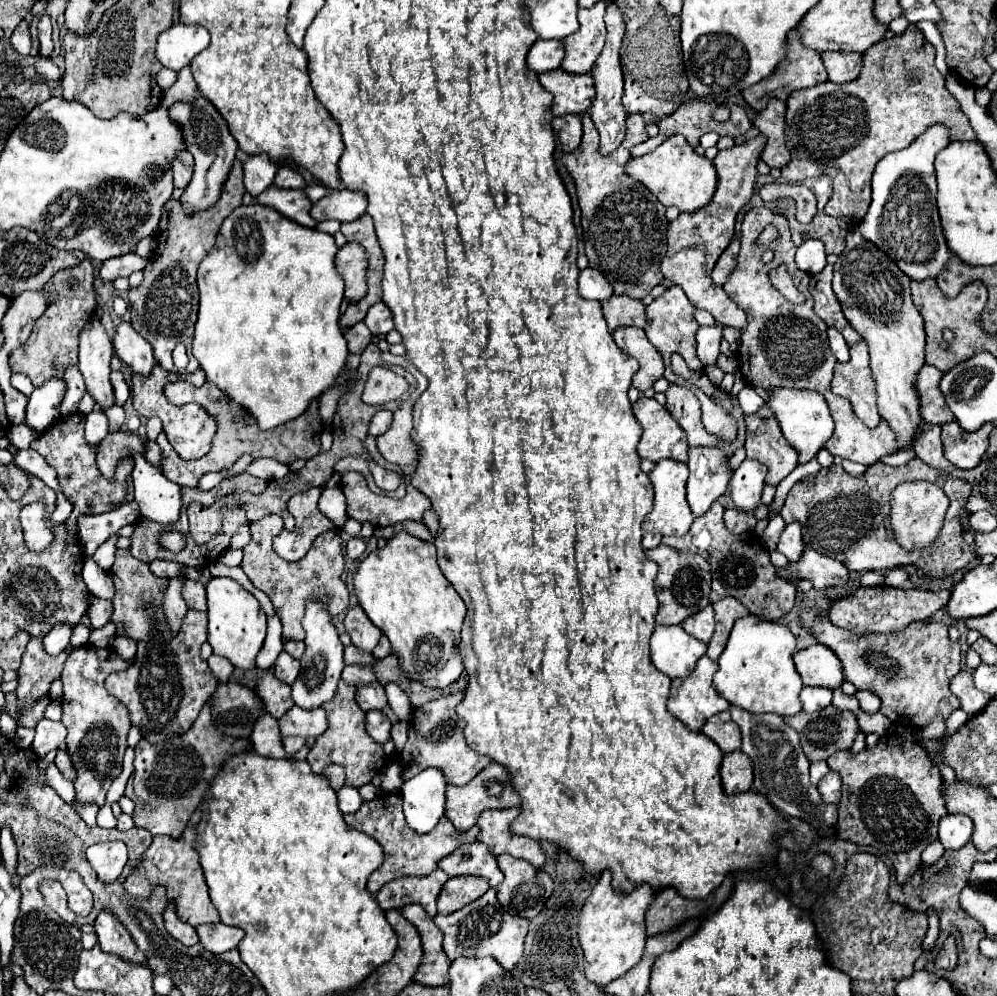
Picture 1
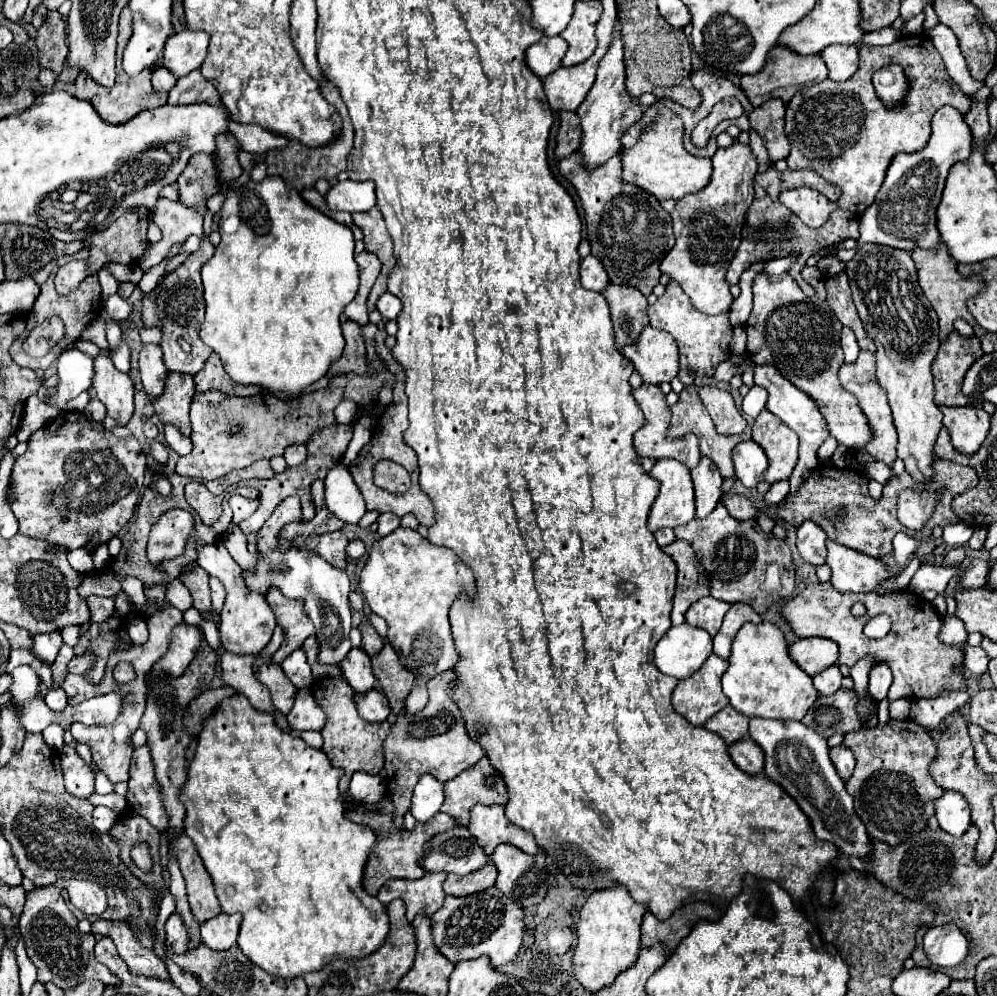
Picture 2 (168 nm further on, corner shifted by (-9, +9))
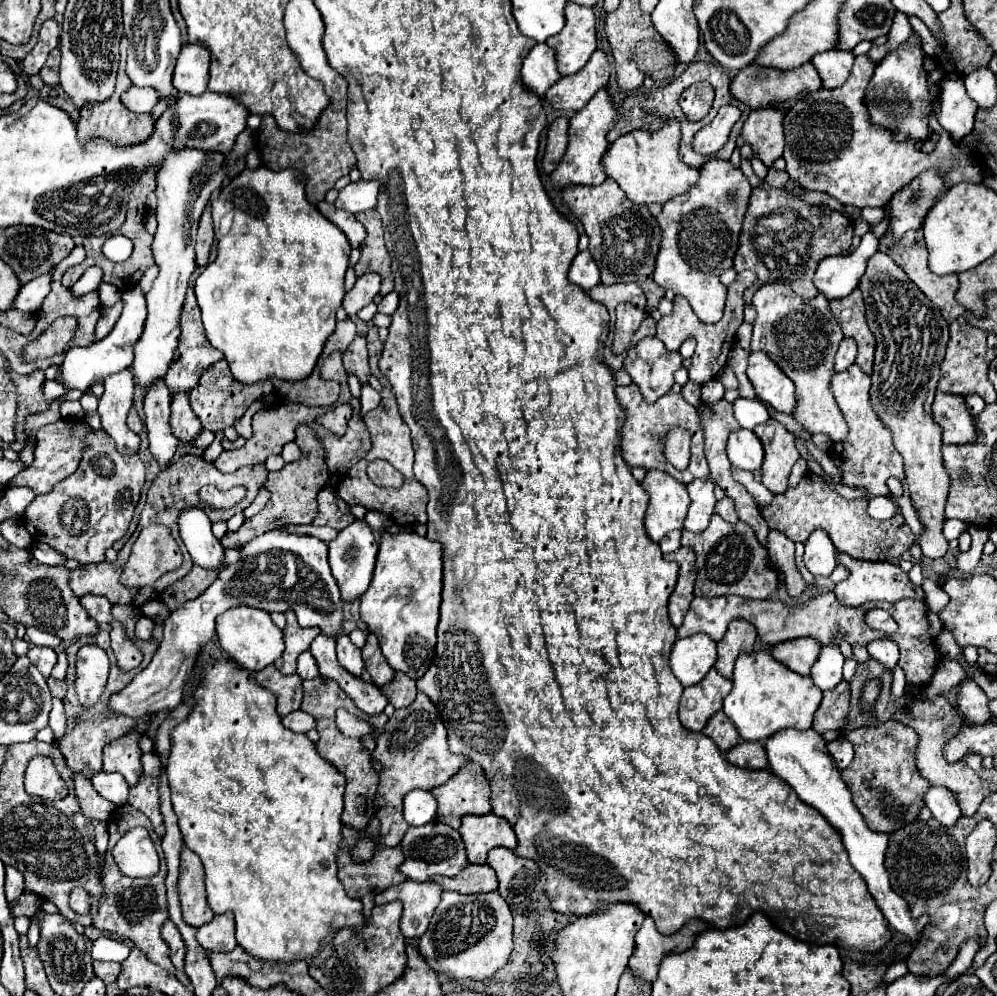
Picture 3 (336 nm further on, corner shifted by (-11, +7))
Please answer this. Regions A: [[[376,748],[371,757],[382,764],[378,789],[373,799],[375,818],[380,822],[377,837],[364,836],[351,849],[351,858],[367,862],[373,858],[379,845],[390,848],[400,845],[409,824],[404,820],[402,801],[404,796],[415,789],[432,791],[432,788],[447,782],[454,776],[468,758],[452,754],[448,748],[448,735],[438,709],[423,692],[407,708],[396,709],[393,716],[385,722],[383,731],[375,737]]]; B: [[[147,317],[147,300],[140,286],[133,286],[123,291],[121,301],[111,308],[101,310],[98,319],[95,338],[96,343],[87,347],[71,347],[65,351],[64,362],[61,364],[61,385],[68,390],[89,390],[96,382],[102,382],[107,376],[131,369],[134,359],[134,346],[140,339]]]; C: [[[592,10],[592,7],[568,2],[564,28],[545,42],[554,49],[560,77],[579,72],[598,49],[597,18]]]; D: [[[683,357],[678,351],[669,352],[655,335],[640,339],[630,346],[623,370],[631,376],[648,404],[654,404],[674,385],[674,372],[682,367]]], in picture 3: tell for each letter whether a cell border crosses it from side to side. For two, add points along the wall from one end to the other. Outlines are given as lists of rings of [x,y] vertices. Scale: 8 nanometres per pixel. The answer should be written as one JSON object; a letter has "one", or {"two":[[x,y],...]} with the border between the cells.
{"A":"one","B":{"two":[[121,300],[123,306],[115,324],[106,335],[97,341]]},"C":"one","D":"one"}

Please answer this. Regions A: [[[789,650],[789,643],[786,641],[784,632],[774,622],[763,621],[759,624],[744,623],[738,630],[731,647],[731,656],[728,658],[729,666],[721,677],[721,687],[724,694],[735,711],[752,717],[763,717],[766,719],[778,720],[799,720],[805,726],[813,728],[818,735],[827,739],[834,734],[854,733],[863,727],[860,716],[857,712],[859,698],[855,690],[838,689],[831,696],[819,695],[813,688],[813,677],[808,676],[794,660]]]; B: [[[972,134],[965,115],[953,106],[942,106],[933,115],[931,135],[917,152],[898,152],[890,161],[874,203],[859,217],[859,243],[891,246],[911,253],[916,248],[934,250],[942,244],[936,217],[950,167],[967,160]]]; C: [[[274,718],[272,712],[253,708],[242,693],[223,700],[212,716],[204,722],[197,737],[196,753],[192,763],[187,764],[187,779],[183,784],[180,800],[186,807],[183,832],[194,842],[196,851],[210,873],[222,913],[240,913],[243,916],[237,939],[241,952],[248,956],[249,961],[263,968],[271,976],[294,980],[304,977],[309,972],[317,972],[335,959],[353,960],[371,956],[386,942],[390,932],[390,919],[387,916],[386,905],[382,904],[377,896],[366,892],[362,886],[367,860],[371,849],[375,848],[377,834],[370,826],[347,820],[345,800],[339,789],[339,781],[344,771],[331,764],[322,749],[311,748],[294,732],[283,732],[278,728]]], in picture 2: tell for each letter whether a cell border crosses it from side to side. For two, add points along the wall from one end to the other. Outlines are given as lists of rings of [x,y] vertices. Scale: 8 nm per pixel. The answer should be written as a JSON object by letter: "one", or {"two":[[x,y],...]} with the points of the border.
{"A":{"two":[[819,695],[808,708],[801,720]]},"B":"one","C":"one"}

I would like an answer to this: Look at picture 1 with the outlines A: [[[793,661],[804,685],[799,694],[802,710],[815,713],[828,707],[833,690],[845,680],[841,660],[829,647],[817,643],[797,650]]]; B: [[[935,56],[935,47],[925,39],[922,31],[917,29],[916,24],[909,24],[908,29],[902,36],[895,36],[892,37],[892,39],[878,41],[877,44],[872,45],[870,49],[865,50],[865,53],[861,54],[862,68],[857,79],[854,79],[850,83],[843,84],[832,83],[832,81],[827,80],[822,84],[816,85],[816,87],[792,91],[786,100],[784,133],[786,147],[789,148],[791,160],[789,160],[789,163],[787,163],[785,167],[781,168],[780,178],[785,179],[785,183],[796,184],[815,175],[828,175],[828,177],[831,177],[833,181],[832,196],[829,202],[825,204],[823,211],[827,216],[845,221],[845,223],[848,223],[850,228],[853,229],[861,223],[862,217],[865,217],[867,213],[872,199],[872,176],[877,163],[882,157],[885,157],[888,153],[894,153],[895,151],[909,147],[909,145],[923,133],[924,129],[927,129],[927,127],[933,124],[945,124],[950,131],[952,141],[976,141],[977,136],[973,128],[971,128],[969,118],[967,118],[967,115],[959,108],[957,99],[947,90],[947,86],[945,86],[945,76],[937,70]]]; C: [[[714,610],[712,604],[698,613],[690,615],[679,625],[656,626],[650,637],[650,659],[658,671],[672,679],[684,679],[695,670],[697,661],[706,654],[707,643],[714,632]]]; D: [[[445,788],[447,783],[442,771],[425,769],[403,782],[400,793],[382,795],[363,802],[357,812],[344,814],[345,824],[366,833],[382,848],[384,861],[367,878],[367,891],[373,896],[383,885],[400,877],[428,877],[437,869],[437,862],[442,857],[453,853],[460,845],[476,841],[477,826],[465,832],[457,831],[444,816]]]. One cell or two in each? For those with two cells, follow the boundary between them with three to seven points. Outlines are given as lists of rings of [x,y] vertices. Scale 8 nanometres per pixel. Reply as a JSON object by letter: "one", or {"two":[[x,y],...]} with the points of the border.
{"A":{"two":[[804,686],[826,686],[832,690]]},"B":"one","C":{"two":[[681,624],[687,632],[705,644]]},"D":{"two":[[400,793],[404,820],[414,831],[420,833],[427,832],[443,816]]}}

